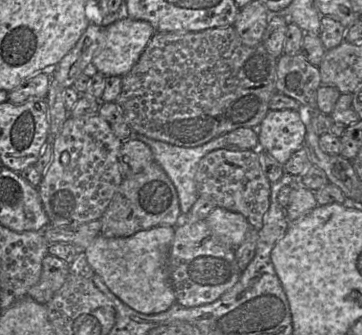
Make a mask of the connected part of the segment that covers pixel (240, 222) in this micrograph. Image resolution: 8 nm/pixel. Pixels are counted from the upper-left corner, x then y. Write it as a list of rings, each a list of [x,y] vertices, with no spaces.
[[[220,207],[214,208],[205,220],[213,235],[232,249],[245,240],[252,227],[242,214]]]

